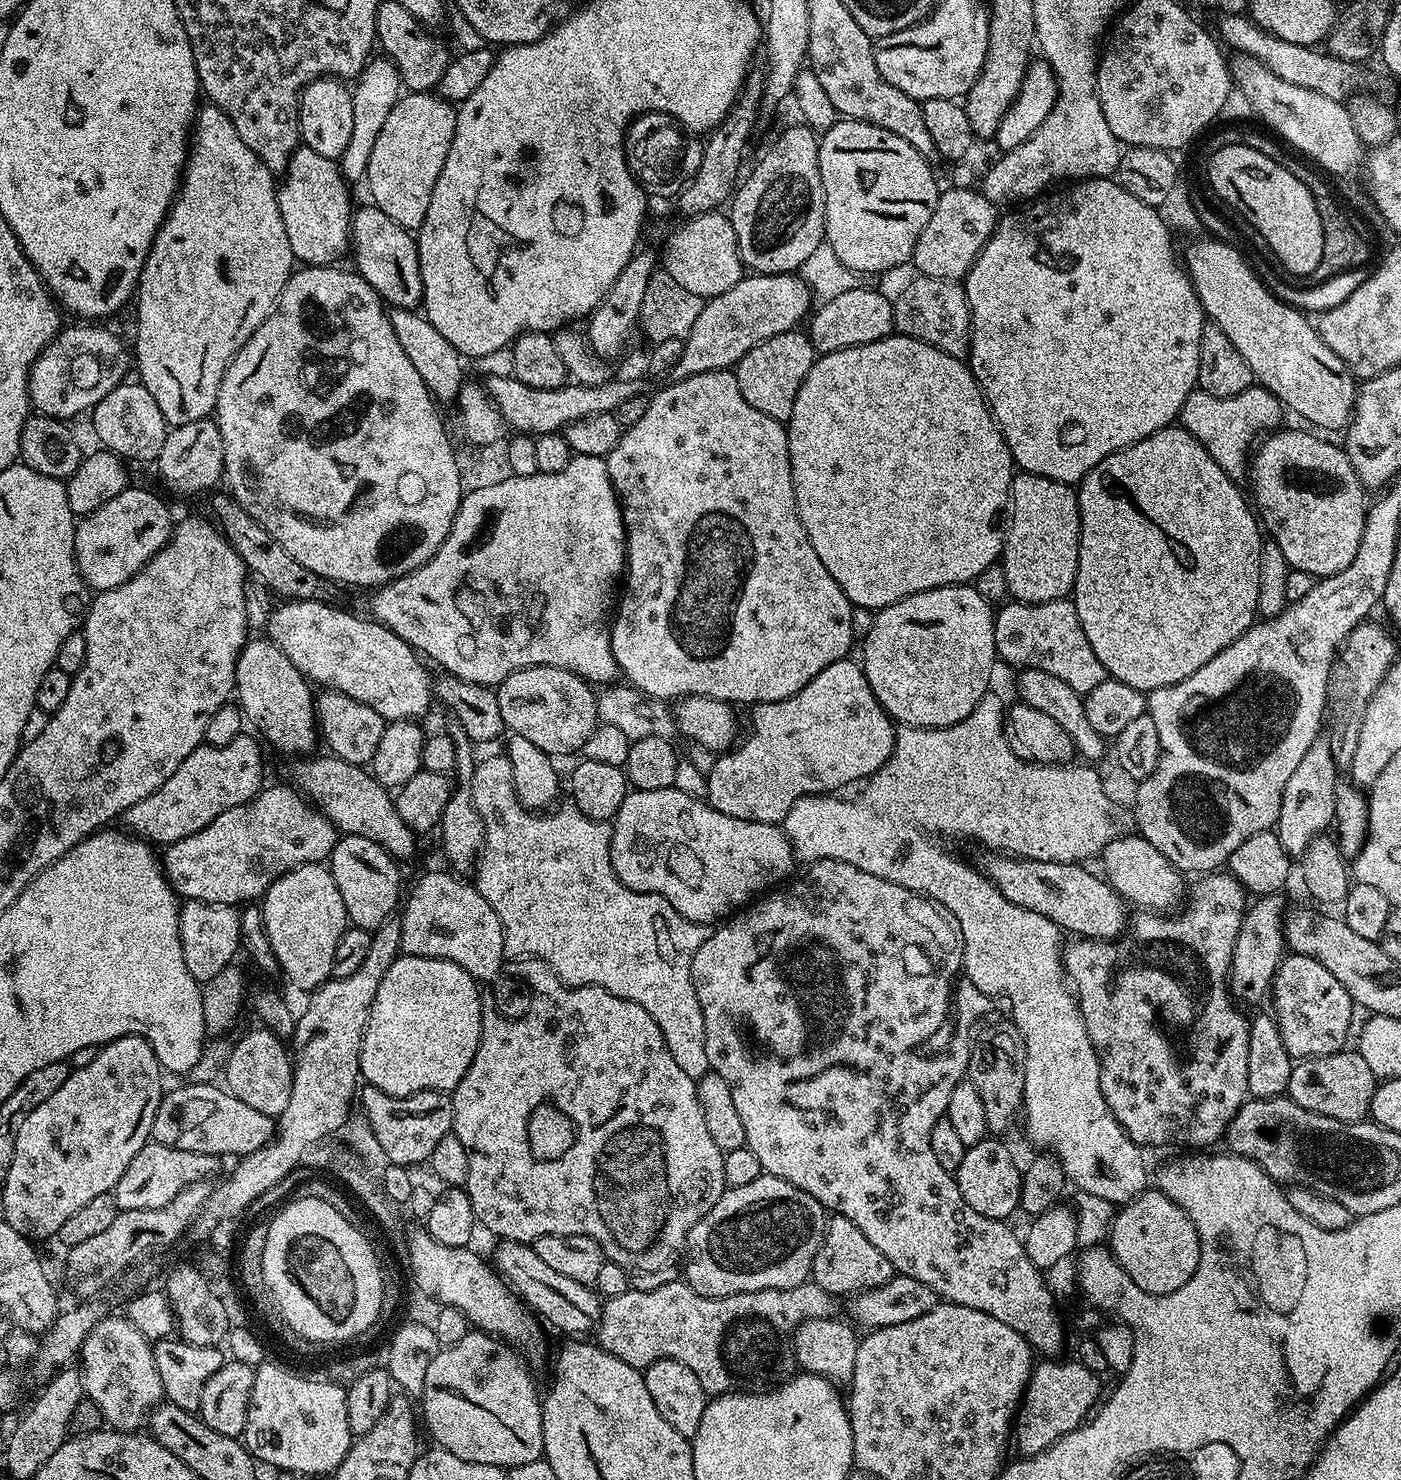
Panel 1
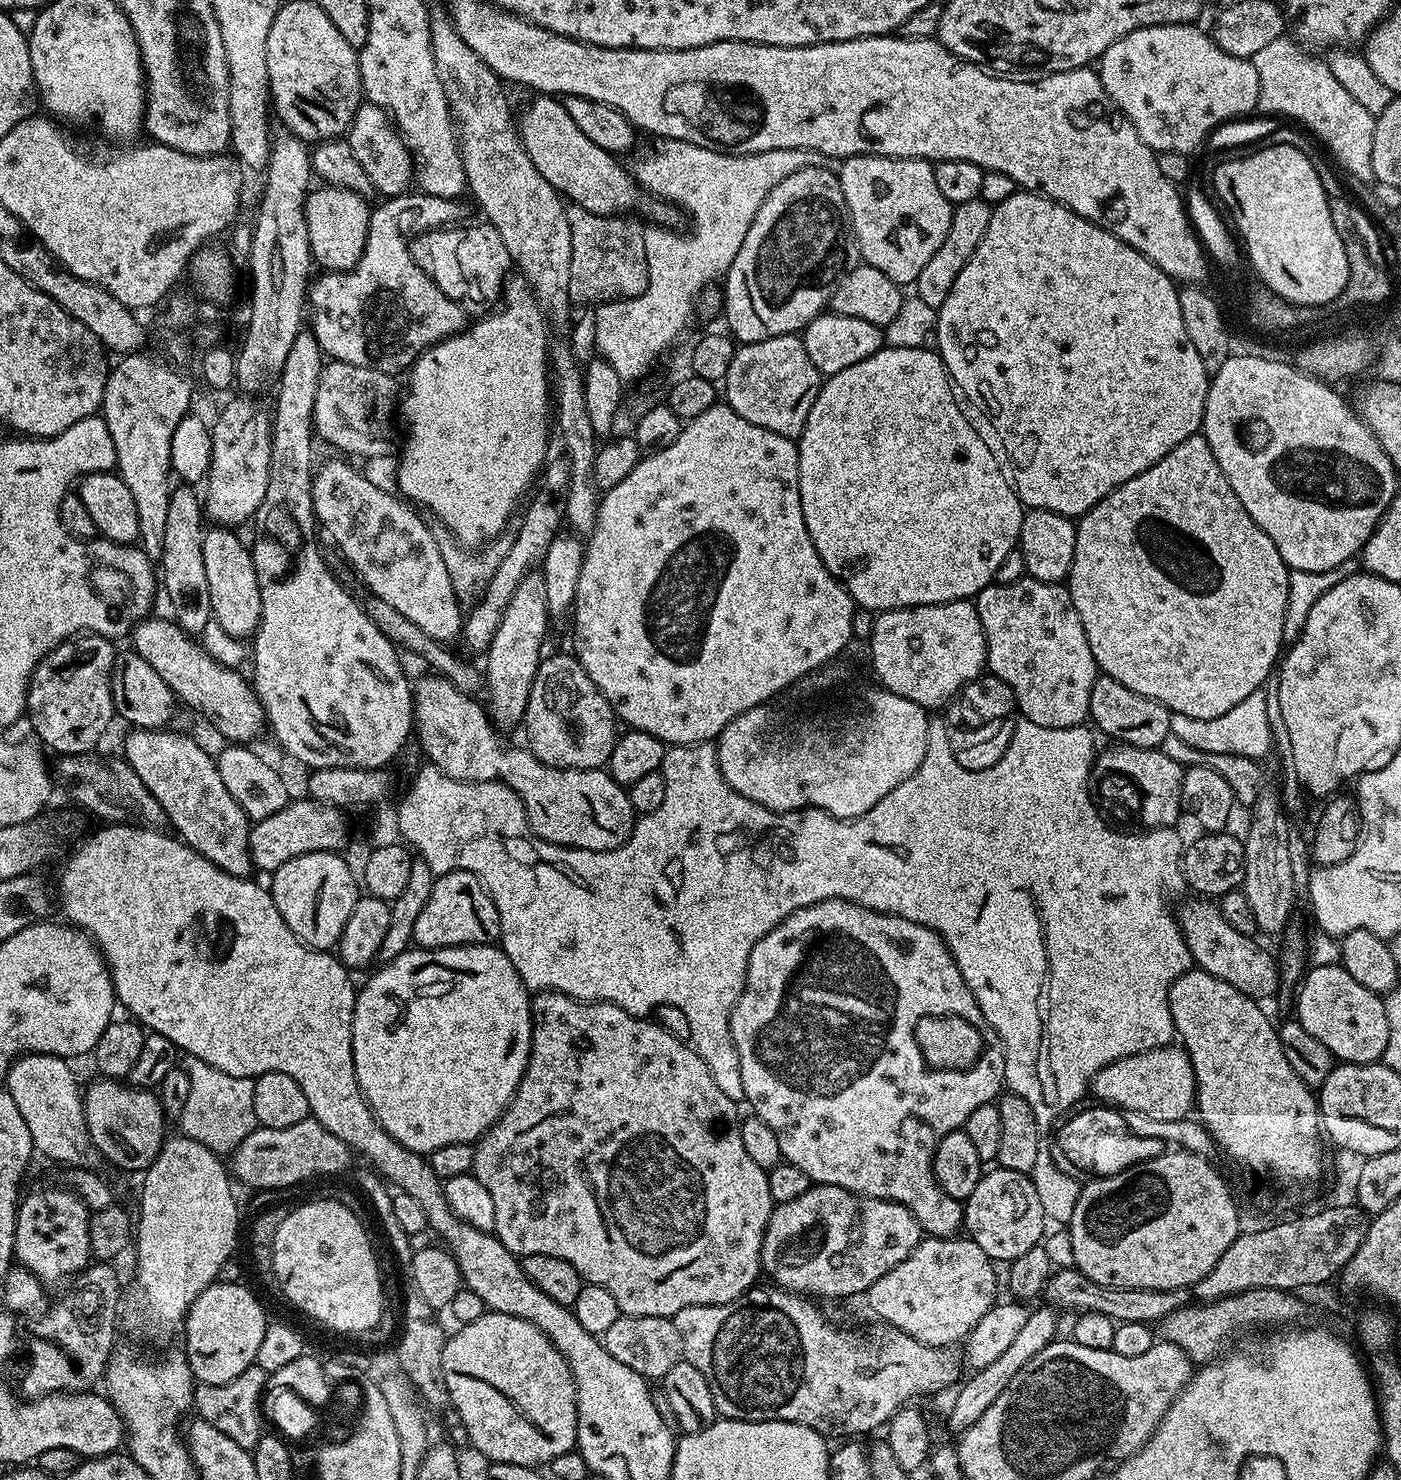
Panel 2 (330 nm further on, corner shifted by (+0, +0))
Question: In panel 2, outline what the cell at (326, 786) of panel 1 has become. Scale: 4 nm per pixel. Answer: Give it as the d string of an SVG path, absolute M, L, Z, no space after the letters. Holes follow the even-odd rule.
M145 618L132 629L131 647L139 656L146 658L146 662L150 662L150 667L162 677L166 686L170 686L181 705L189 704L194 711L201 712L225 736L225 741L234 744L251 745L255 736L266 732L264 707L260 705L256 689L247 675L242 676L235 669L228 669L210 658L203 643L193 639L175 619L152 619Z

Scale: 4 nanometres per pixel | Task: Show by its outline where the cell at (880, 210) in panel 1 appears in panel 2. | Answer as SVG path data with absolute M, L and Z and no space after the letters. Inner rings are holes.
M850 156L838 168L840 189L846 198L848 217L852 219L852 233L860 248L863 263L882 270L886 278L901 286L915 285L926 262L934 258L934 250L942 246L946 230L950 230L953 204L942 198L934 182L934 167L927 160L899 160L893 156Z

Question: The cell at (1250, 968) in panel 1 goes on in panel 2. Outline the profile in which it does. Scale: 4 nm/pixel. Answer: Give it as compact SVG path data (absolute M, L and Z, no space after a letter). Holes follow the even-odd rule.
M1183 1047L1146 1050L1142 1054L1118 1058L1098 1069L1090 1092L1101 1105L1109 1105L1124 1112L1144 1114L1158 1122L1183 1120L1193 1111L1196 1103L1194 1066Z

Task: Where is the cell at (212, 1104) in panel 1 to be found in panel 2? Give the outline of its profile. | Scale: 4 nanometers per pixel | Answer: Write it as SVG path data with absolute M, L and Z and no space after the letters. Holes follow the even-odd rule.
M100 1078L97 1081L97 1084L90 1085L83 1093L86 1126L90 1130L90 1138L94 1142L94 1146L107 1163L109 1160L110 1163L117 1164L120 1168L129 1168L130 1171L137 1172L137 1174L143 1173L155 1160L161 1144L166 1139L164 1107L160 1105L155 1091L141 1090L135 1086L123 1088L125 1085L121 1081L107 1078Z

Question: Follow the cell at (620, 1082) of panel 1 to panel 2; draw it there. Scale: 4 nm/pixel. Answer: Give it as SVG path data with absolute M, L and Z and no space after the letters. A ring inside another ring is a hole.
M538 992L531 997L531 1001L532 1049L530 1050L530 1058L524 1071L524 1077L514 1094L514 1098L508 1104L508 1108L496 1119L494 1127L489 1132L484 1133L474 1144L474 1162L472 1163L471 1173L478 1178L478 1182L482 1182L482 1186L486 1186L490 1199L494 1201L494 1234L502 1242L502 1246L506 1246L506 1250L514 1253L517 1258L523 1258L530 1254L550 1254L550 1258L562 1258L562 1262L570 1262L570 1266L574 1266L574 1270L578 1270L580 1279L584 1284L602 1286L602 1290L607 1290L613 1296L614 1302L618 1302L620 1311L625 1316L667 1316L674 1318L678 1314L678 1310L682 1310L686 1306L725 1304L734 1298L738 1298L743 1292L749 1292L759 1281L756 1279L762 1276L760 1251L770 1222L774 1201L770 1194L770 1182L766 1169L758 1166L758 1162L751 1160L750 1154L746 1154L746 1150L742 1146L742 1134L740 1133L742 1112L736 1109L739 1108L737 1101L726 1098L726 1094L722 1094L722 1090L718 1090L718 1085L710 1074L708 1064L696 1053L695 1048L689 1046L683 1039L680 1041L674 1033L667 1032L662 1025L655 1024L652 1018L632 1016L616 1004L575 1000L573 996L567 996L561 992Z

